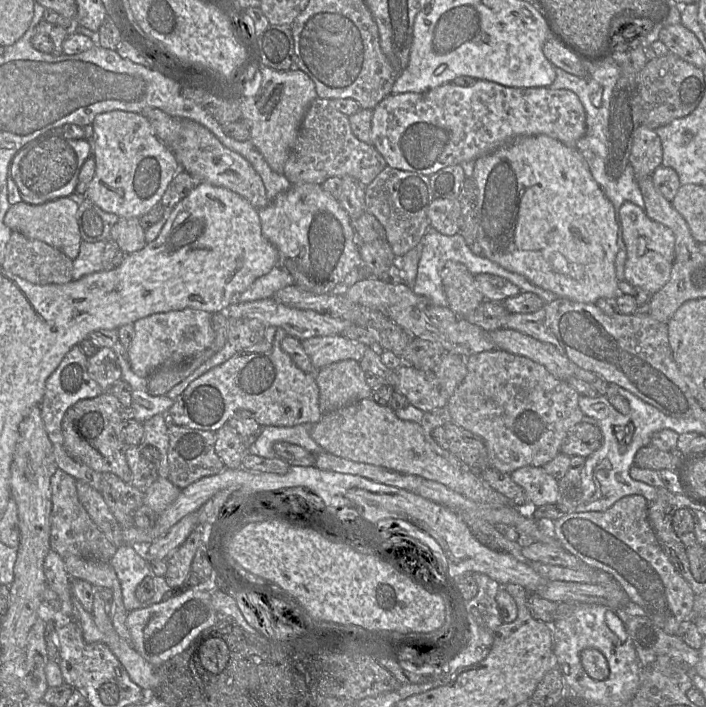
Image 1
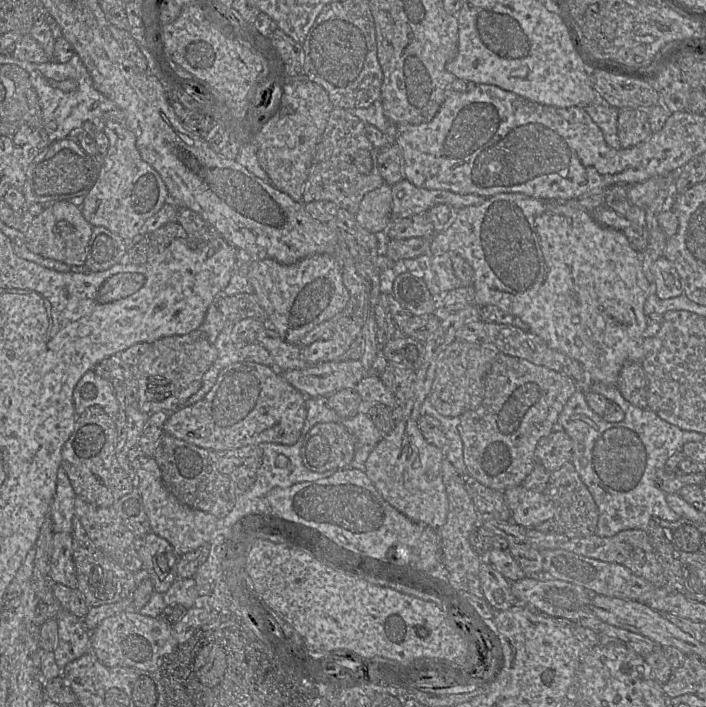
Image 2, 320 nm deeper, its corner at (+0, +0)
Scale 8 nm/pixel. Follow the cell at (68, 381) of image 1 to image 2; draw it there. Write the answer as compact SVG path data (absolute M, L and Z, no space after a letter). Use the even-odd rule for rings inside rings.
M94 370L87 371L73 391L76 417L91 406L101 407L111 418L119 411L112 383L98 376Z

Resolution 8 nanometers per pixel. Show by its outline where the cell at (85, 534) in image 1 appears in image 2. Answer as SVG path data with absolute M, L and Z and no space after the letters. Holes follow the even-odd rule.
M54 533L49 581L69 588L78 587L73 559L73 536L71 533Z

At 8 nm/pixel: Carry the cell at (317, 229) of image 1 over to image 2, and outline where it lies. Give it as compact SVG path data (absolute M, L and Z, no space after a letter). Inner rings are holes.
M320 254L304 258L294 264L284 265L269 258L254 258L249 263L248 281L253 286L258 303L267 315L267 324L291 344L300 344L303 337L318 324L344 313L349 292L343 284L342 268L337 257Z

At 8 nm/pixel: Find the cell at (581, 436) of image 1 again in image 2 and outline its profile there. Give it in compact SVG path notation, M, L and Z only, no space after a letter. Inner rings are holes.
M552 431L536 446L536 462L553 472L572 459L573 442L565 431Z

